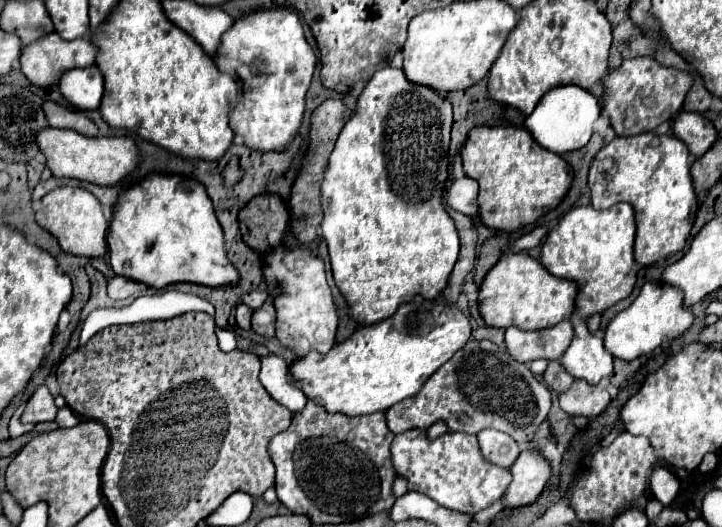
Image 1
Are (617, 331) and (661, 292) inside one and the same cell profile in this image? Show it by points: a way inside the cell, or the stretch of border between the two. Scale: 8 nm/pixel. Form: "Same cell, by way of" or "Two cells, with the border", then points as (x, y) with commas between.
Same cell, by way of (660, 291)

